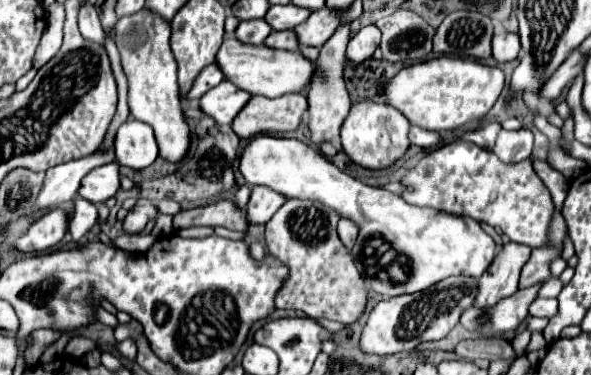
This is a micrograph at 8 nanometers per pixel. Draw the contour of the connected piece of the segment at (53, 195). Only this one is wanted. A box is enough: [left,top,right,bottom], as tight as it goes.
[21,151,115,215]

